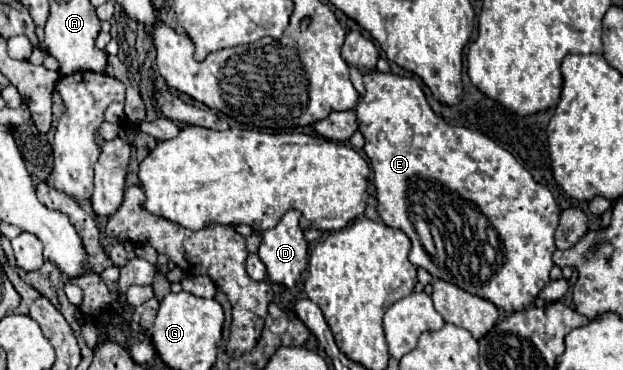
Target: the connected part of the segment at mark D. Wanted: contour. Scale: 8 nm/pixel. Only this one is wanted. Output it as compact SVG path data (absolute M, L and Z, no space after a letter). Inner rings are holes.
M288 210L274 228L262 232L262 242L258 250L258 256L268 270L268 278L286 288L292 288L296 284L296 280L300 278L300 274L306 270L308 264L308 242L298 226L298 220L300 220L300 212Z

